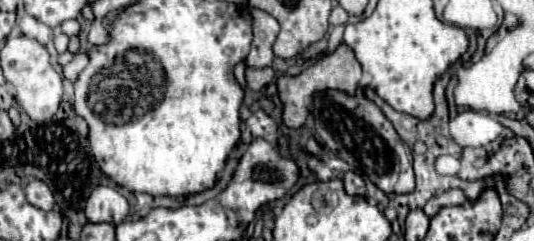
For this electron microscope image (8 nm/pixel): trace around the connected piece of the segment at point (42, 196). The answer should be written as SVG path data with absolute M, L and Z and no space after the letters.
M30 181L24 189L24 195L26 195L28 203L32 203L34 207L38 207L42 211L50 211L54 207L52 193L50 193L48 185L42 181Z

